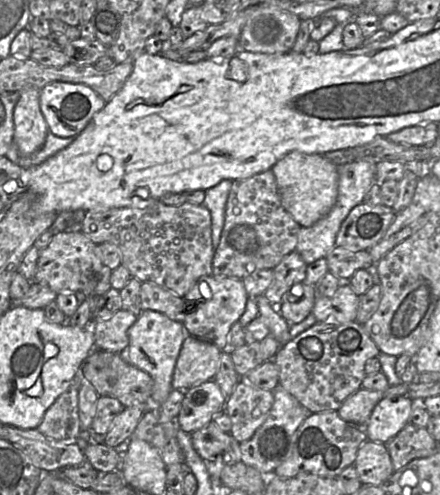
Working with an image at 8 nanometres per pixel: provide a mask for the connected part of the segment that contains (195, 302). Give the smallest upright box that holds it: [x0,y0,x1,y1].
[182,274,248,351]

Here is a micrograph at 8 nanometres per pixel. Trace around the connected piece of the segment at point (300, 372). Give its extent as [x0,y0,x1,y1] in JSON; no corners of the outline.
[273,321,381,413]

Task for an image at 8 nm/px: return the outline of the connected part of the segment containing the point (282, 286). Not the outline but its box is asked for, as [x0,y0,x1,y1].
[264,251,308,306]

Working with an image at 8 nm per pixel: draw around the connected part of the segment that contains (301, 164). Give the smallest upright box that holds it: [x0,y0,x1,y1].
[272,151,338,227]

